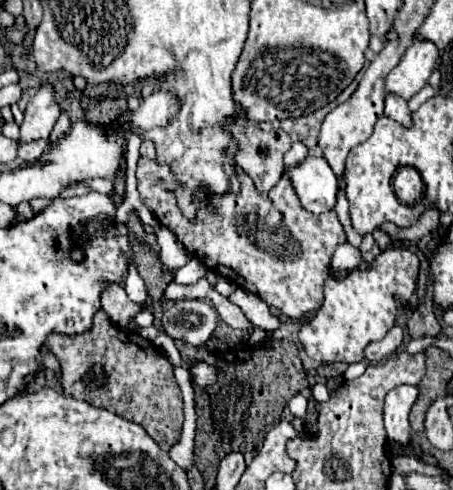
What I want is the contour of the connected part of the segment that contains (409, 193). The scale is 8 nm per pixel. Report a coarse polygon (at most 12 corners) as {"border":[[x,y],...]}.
{"border":[[410,166],[394,176],[394,194],[406,206],[424,194],[422,176]]}

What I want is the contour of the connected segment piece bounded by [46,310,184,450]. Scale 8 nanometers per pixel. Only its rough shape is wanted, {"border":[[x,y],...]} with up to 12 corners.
{"border":[[98,310],[50,334],[66,394],[180,440],[182,392],[150,340]]}

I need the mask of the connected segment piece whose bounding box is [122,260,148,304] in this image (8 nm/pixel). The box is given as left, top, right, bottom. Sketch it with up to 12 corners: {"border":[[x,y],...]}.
{"border":[[128,260],[122,280],[132,302],[144,304],[148,292],[136,264]]}

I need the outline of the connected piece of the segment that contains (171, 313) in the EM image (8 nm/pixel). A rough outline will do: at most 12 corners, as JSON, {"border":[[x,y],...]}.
{"border":[[176,300],[162,316],[164,332],[202,346],[216,310],[202,300]]}

